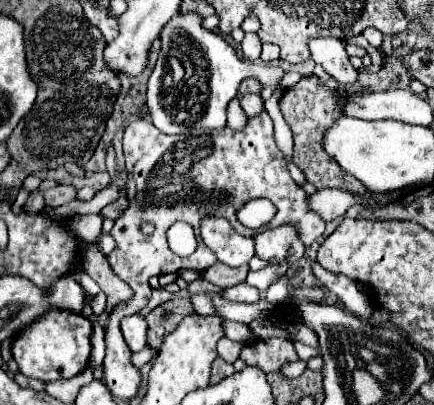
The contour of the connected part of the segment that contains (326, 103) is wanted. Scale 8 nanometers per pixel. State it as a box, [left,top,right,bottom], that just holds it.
[280,76,372,200]

